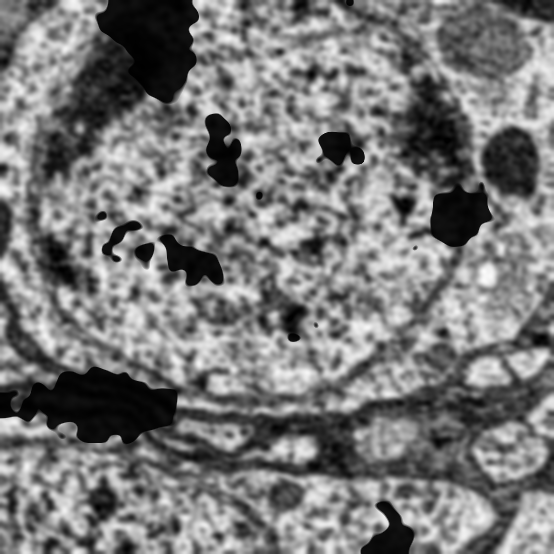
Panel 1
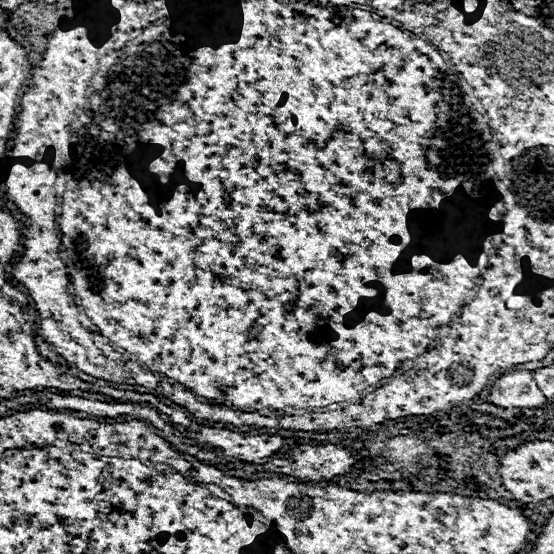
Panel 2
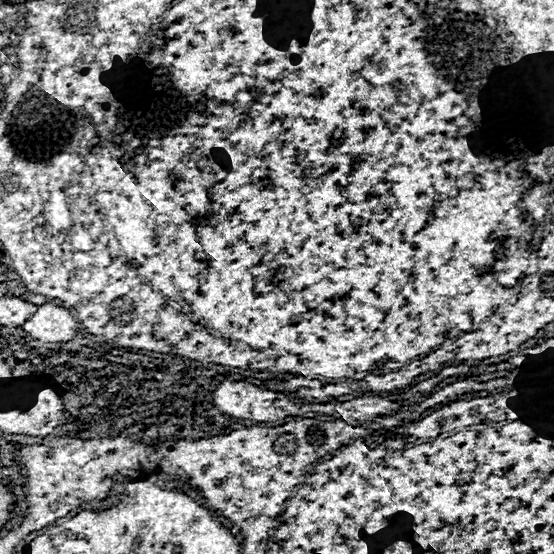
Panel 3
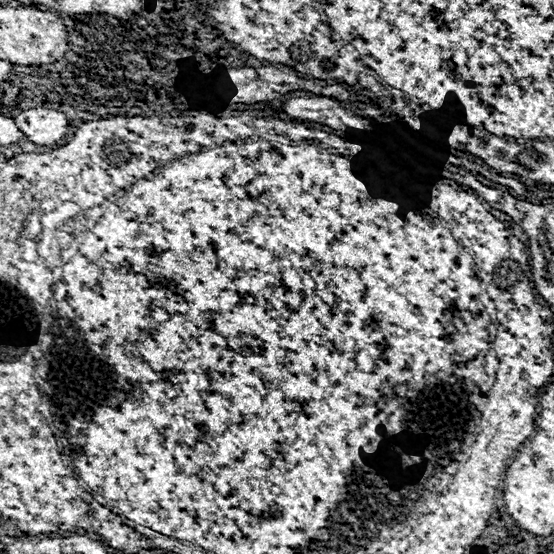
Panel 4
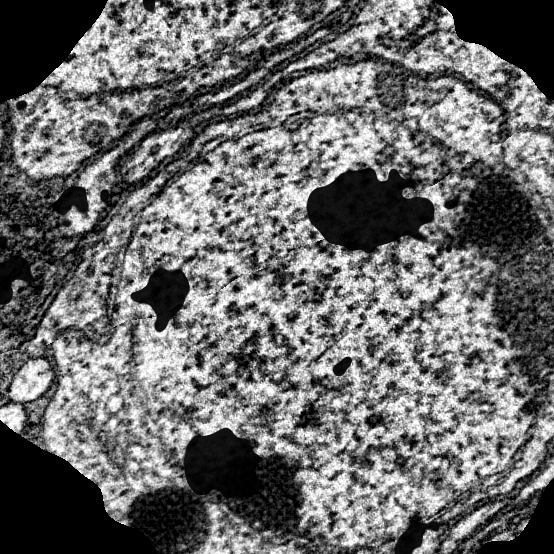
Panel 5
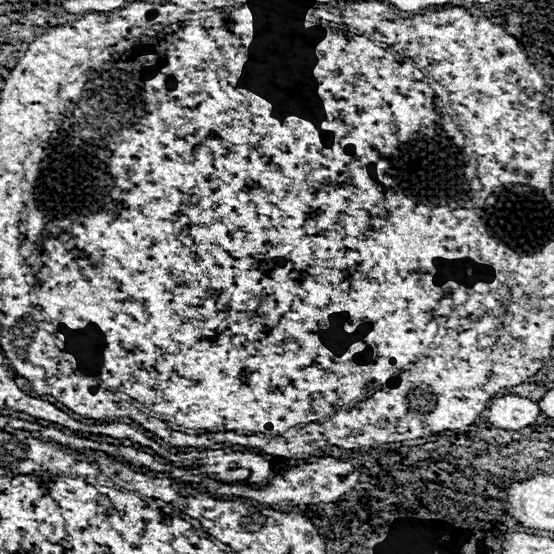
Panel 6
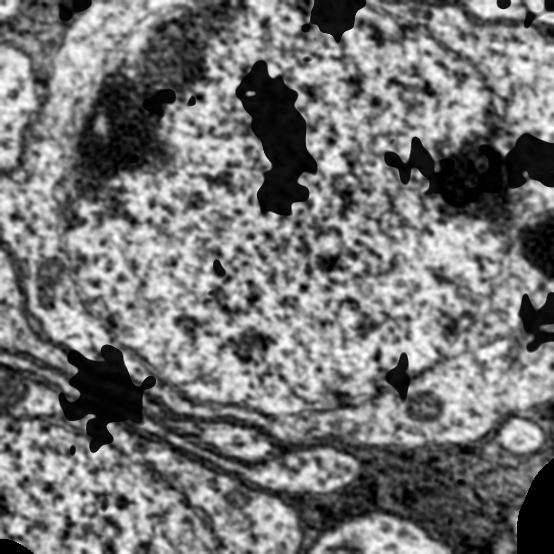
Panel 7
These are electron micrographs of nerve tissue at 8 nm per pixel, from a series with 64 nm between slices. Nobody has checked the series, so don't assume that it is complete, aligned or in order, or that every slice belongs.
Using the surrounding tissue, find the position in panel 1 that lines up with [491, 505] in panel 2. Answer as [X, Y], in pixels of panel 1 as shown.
[471, 489]

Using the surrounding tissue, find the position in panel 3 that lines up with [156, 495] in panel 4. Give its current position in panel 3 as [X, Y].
[246, 6]

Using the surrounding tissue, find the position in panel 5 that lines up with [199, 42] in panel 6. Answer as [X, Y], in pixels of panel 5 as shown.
[513, 406]

